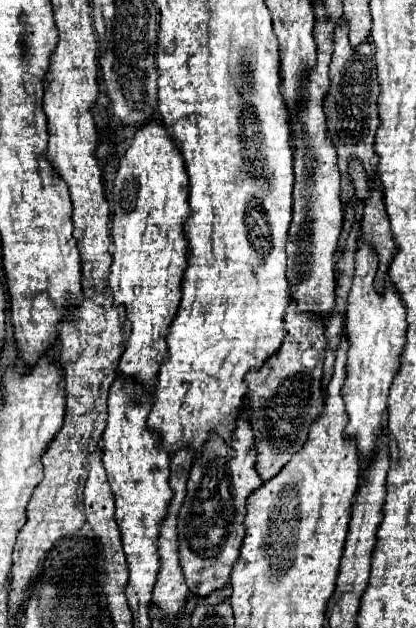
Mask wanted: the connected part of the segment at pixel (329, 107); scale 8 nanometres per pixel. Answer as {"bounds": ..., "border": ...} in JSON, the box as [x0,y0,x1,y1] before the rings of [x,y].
{"bounds":[323,24,379,204],"border":[[[343,24],[337,26],[335,30],[335,52],[329,66],[329,80],[331,80],[331,90],[325,98],[323,110],[329,124],[329,138],[339,156],[341,200],[343,204],[347,204],[349,198],[353,196],[349,174],[347,174],[347,164],[351,158],[359,158],[367,174],[375,178],[373,158],[375,158],[375,132],[379,128],[379,116],[377,116],[379,82],[377,82],[377,70],[373,60],[373,46],[367,42],[359,50],[351,50],[351,44],[347,38],[347,26]]]}

